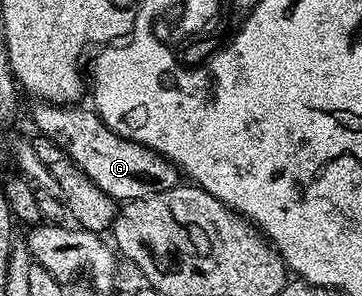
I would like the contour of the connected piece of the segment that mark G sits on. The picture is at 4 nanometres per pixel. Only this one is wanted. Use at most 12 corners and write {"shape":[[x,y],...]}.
{"shape":[[36,104],[38,132],[117,203],[180,184],[175,162],[94,108]]}

